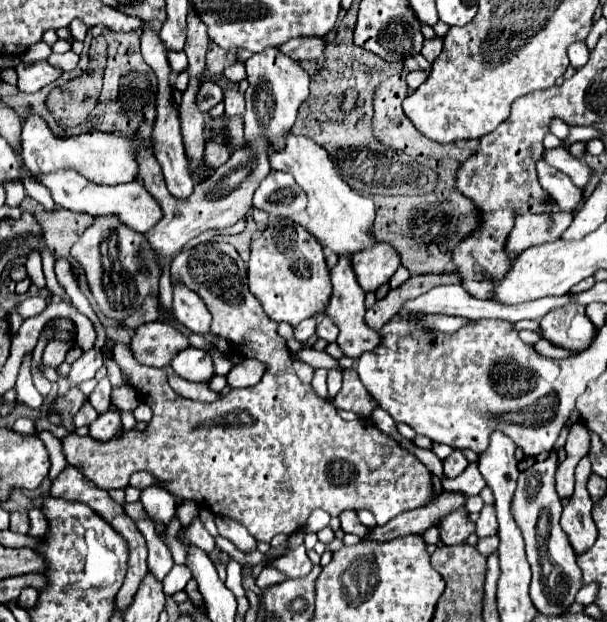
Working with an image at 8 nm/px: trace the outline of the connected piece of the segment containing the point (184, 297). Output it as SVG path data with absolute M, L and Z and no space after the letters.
M179 281L173 283L171 313L183 325L187 325L191 331L195 331L195 333L209 333L211 315L209 315L205 303L201 301L201 297L197 297L197 293L193 293L189 287L181 285Z

